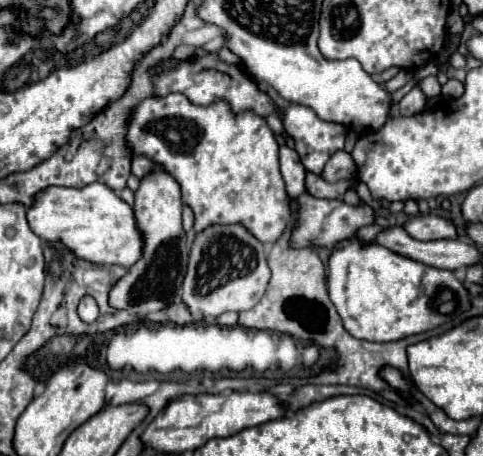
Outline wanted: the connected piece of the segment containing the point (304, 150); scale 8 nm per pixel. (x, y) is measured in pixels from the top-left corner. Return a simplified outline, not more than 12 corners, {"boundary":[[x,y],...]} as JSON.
{"boundary":[[309,107],[283,113],[285,131],[305,169],[323,175],[327,159],[345,147],[347,129]]}

